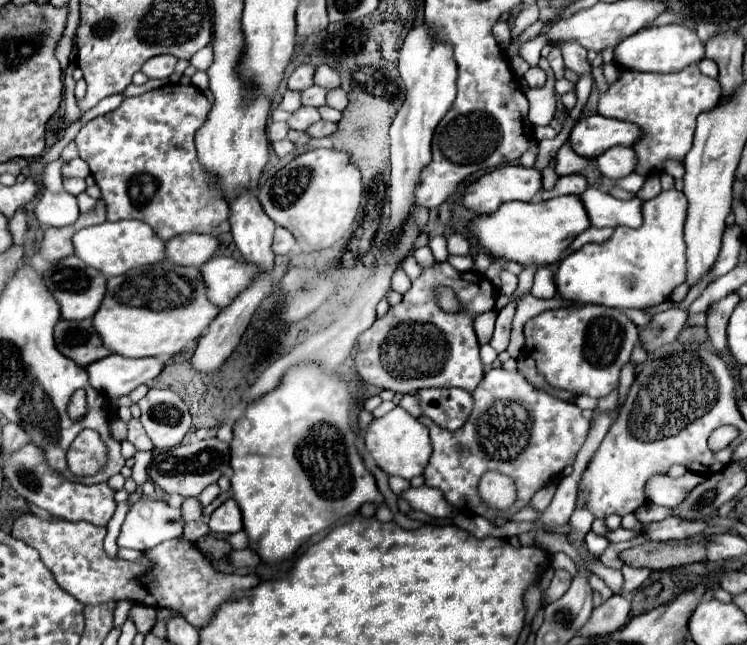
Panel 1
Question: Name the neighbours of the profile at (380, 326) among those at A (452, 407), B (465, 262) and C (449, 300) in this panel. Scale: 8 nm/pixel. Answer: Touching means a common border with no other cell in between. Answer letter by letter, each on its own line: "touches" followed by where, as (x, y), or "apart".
A: touches (444, 388)
B: touches (451, 265)
C: touches (453, 294)

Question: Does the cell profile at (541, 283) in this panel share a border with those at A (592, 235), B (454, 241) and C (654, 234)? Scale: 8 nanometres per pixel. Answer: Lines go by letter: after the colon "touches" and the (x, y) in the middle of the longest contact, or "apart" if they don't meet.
A: apart
B: apart
C: touches (554, 280)

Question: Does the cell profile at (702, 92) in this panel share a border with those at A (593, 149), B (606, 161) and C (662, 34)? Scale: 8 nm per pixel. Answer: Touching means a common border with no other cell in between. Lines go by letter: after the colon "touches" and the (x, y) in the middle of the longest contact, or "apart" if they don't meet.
A: touches (628, 121)
B: touches (636, 158)
C: touches (657, 72)

